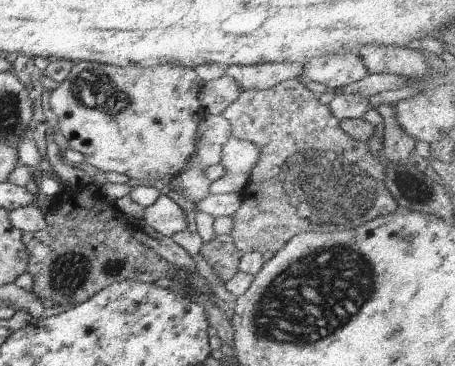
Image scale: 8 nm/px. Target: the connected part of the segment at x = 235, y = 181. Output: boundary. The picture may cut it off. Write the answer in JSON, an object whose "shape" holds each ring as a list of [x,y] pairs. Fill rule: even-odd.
{"shape":[[[231,136],[229,141],[223,145],[220,163],[225,169],[224,175],[211,182],[211,193],[242,192],[260,158],[261,147],[257,143]]]}

